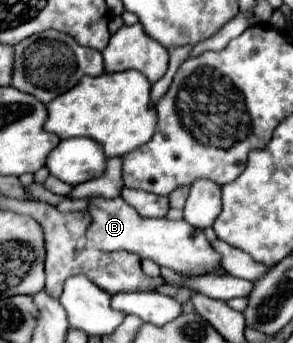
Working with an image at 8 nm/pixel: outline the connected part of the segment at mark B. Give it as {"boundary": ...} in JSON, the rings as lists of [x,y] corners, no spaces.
{"boundary":[[[92,198],[88,214],[92,216],[92,224],[88,228],[88,248],[96,248],[102,252],[126,250],[134,252],[140,258],[150,258],[160,266],[172,268],[182,276],[206,276],[218,272],[222,256],[210,246],[204,232],[186,224],[184,220],[168,220],[168,218],[142,218],[134,208],[130,208],[122,198]]]}

